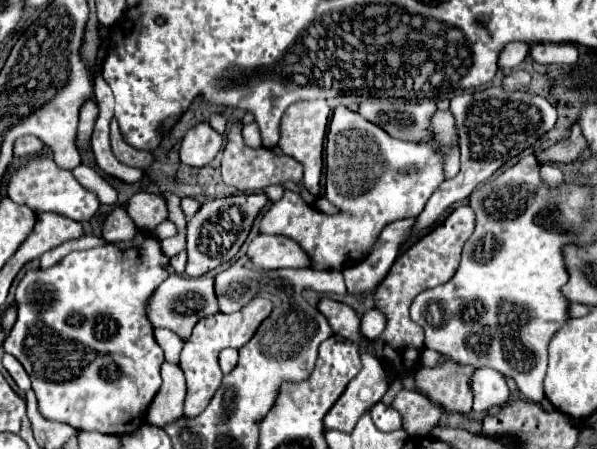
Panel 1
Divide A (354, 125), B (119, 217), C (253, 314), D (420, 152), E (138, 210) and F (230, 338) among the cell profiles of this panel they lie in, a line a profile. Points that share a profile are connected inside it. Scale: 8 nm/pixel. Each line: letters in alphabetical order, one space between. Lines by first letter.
A D
B
C F
E

